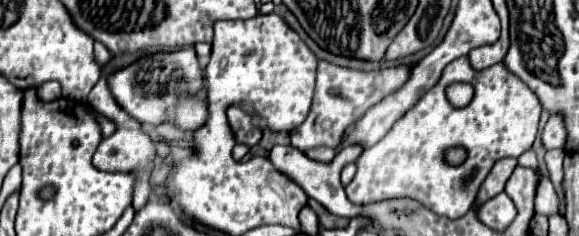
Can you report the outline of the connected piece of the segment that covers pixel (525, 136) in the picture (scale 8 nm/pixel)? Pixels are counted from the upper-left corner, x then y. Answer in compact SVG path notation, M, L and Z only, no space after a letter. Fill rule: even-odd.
M467 57L455 59L443 69L439 83L373 147L373 161L371 147L359 155L357 173L345 187L347 197L357 205L393 197L413 197L437 215L459 219L471 209L479 185L497 159L519 157L531 149L537 137L539 115L541 105L537 95L517 79L517 75L509 73L503 63L475 71ZM457 81L475 87L475 97L465 109L453 107L445 97L445 87ZM453 145L467 149L467 159L459 167L447 165L443 157L445 149Z

